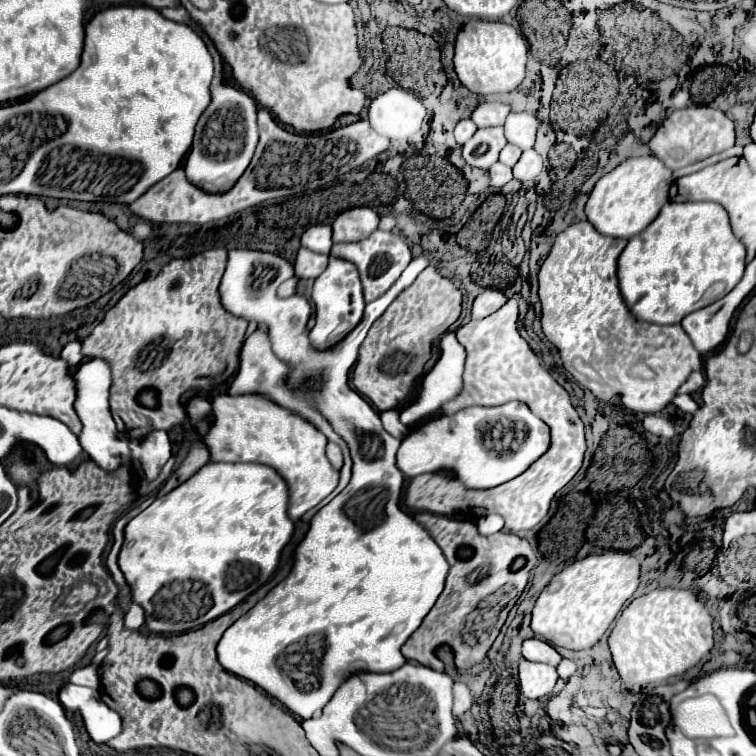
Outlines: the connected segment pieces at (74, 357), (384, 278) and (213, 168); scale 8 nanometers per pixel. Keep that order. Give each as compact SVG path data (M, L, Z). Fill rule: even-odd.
M78 340L68 342L68 344L64 346L64 350L62 350L62 354L60 354L60 356L68 362L68 366L78 366L78 364L80 364L80 360L82 360L80 342L78 342Z
M374 230L368 238L358 240L358 242L338 242L332 246L332 254L342 256L344 260L350 260L356 264L356 268L360 272L362 290L364 290L362 294L364 294L366 304L376 300L378 296L382 296L398 280L398 276L404 272L404 268L412 260L410 248L404 242L404 238L394 232L382 232L382 230Z
M216 64L214 80L210 84L210 96L212 100L196 124L194 142L190 154L186 156L184 172L194 186L210 194L216 194L230 190L234 186L234 180L242 176L242 172L252 160L254 148L258 144L258 126L256 126L258 104L248 92L226 84L222 74L222 64Z

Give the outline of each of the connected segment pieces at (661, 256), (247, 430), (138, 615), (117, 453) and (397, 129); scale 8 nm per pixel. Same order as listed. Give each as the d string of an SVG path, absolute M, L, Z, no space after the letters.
M666 202L660 210L660 214L644 228L638 236L630 238L626 248L620 254L618 260L618 282L620 292L624 296L624 302L628 310L644 322L652 324L678 324L682 318L702 306L700 300L704 292L716 284L724 282L724 292L730 292L734 284L742 278L742 272L746 268L746 250L738 242L738 238L732 234L730 220L726 210L716 202Z
M214 394L208 398L212 404L212 422L210 422L210 430L204 436L204 444L210 450L210 460L212 462L260 462L264 466L274 468L286 482L288 486L288 516L292 520L298 520L304 512L308 512L310 508L314 508L318 502L322 502L338 484L338 470L334 470L330 466L330 462L326 460L326 436L314 428L314 424L304 420L302 416L288 412L286 408L266 400L260 394L240 394L240 396L232 396L232 394Z
M130 608L126 612L126 616L124 616L124 624L130 630L138 630L144 624L144 612L142 612L142 608Z
M92 358L92 360L82 362L78 370L72 374L72 378L74 378L74 388L76 388L74 412L82 422L82 432L78 434L80 446L90 456L90 460L96 462L102 470L114 472L122 464L130 462L130 448L128 448L128 440L118 434L116 424L110 416L110 404L108 404L110 384L112 384L110 366L100 358Z
M400 86L378 94L368 106L370 126L390 140L414 136L420 130L424 118L426 108L422 106L420 98Z

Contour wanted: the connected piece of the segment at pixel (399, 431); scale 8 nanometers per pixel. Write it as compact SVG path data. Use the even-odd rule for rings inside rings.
M386 410L380 414L380 418L384 429L392 436L403 439L408 432L408 426L404 426L400 420L398 420L398 412L396 410Z

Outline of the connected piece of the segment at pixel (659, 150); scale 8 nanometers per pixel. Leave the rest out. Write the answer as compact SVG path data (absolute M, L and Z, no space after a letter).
M710 104L704 106L690 106L672 112L656 130L656 134L650 138L648 148L650 152L660 158L666 168L676 170L688 164L694 164L698 160L704 160L712 154L724 152L726 148L734 146L734 122L718 108L712 108Z

